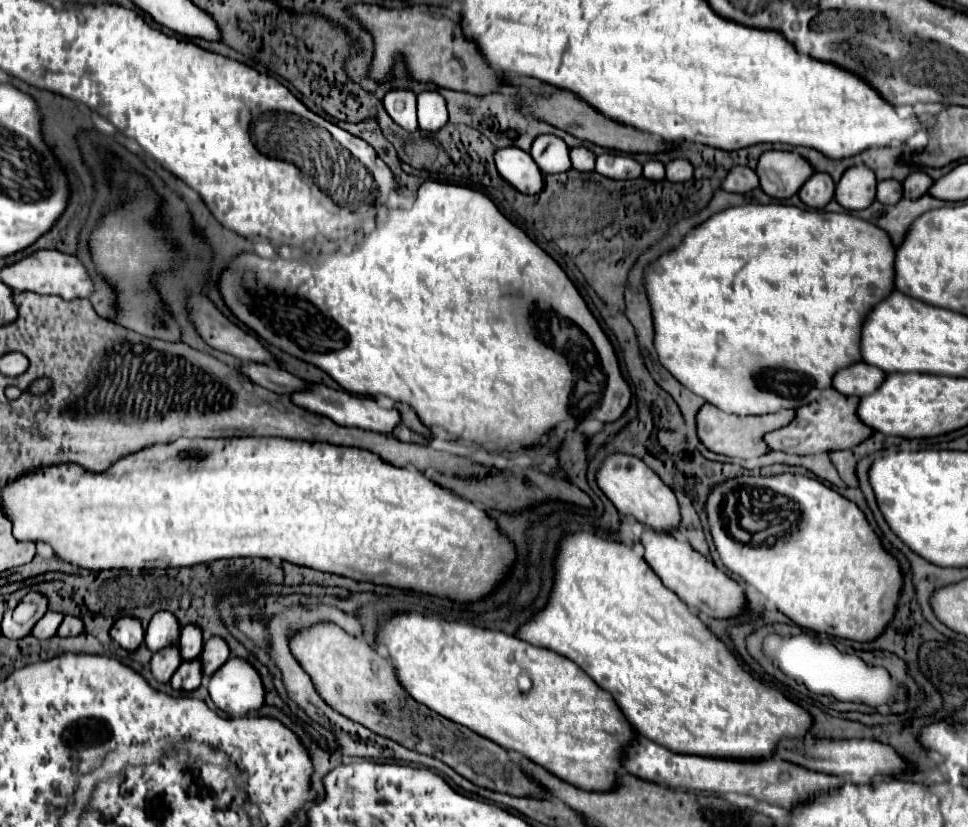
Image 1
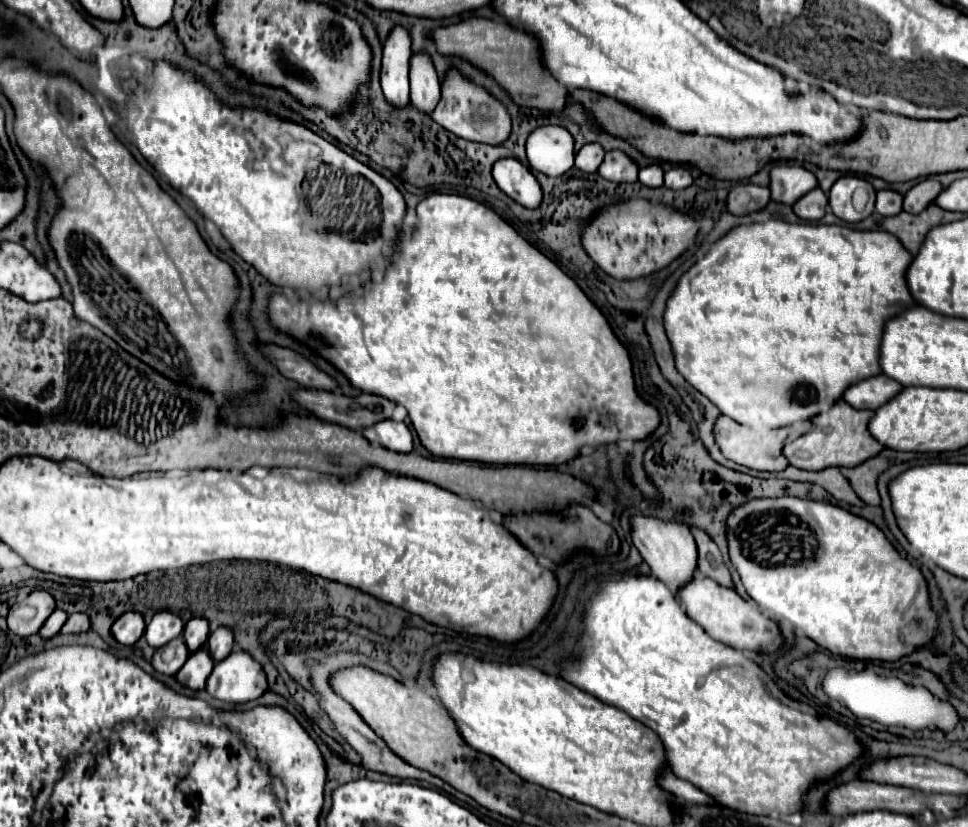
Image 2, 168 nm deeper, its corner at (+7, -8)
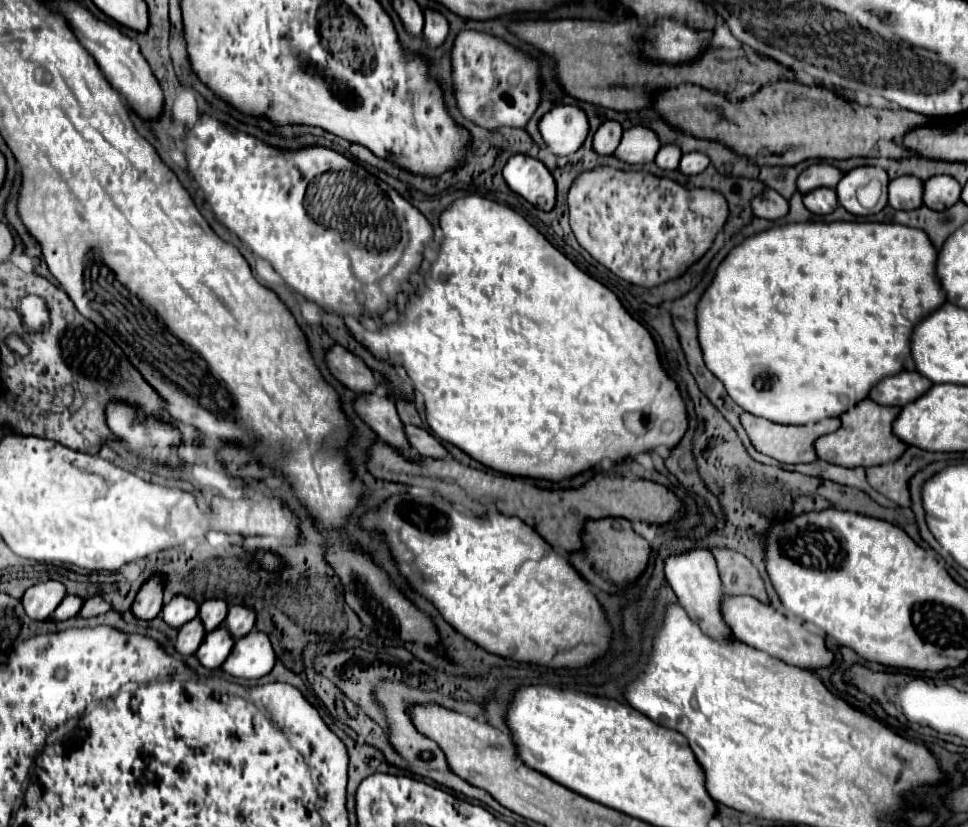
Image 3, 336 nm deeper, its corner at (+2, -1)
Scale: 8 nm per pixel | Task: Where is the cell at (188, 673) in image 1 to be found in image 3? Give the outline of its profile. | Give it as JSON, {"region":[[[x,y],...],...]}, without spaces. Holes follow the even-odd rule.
{"region":[[[218,627],[204,637],[200,649],[196,651],[196,657],[204,667],[216,669],[226,661],[228,653],[232,651],[232,645],[234,645],[234,637],[224,627]]]}

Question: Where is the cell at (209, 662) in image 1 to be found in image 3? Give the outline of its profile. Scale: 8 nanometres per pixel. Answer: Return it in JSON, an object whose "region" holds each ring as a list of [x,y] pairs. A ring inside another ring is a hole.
{"region":[[[234,605],[228,611],[228,617],[224,621],[226,629],[232,633],[234,639],[240,639],[246,633],[250,633],[254,623],[256,623],[256,611],[252,607],[244,607],[244,605]]]}

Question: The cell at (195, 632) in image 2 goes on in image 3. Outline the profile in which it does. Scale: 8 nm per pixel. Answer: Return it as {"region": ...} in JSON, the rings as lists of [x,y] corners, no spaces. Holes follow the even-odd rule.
{"region":[[[206,599],[202,605],[200,605],[200,619],[206,627],[206,631],[212,631],[214,627],[220,627],[222,621],[226,619],[226,613],[228,613],[228,605],[224,599]]]}

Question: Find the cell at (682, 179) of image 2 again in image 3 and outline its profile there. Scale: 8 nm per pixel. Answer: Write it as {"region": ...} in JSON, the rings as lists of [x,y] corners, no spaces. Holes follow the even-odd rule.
{"region":[[[692,151],[692,153],[682,155],[680,171],[686,173],[686,175],[696,175],[696,173],[702,173],[702,171],[708,167],[708,163],[710,163],[708,155],[698,153],[698,151]]]}

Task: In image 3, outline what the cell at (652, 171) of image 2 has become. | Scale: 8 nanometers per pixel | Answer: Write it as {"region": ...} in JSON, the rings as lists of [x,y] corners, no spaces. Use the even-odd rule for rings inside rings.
{"region":[[[668,143],[664,147],[660,147],[658,155],[656,155],[656,165],[660,169],[666,169],[666,171],[672,171],[672,169],[678,169],[678,163],[680,163],[680,157],[682,157],[682,151],[676,143]]]}

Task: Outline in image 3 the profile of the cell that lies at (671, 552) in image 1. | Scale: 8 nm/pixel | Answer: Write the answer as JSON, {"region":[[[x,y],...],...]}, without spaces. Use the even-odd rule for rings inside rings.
{"region":[[[724,597],[724,619],[738,641],[766,651],[768,655],[782,659],[788,665],[802,667],[808,671],[816,671],[828,667],[834,661],[834,653],[826,647],[824,637],[818,633],[810,633],[802,623],[788,619],[786,615],[778,613],[774,607],[760,603],[754,597]]]}

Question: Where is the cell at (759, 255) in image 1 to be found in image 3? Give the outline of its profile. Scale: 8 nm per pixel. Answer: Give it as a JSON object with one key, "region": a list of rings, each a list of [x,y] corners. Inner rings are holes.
{"region":[[[790,223],[772,227],[738,245],[718,267],[714,283],[706,289],[698,303],[698,339],[702,345],[706,367],[724,383],[728,395],[748,413],[766,417],[774,423],[806,425],[828,417],[840,417],[858,401],[868,399],[872,387],[902,371],[914,371],[912,359],[912,329],[946,303],[946,293],[936,277],[938,251],[922,229],[912,229],[898,223]]]}

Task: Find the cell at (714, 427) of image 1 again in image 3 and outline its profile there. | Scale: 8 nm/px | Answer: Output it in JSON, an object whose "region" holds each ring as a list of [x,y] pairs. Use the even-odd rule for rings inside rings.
{"region":[[[742,413],[740,419],[742,419],[742,425],[744,425],[752,445],[758,451],[762,451],[764,455],[770,455],[782,463],[812,463],[812,461],[816,461],[818,455],[814,449],[814,441],[840,427],[840,419],[826,419],[826,421],[808,423],[808,425],[778,425],[778,423],[772,423],[768,419],[756,417],[752,413]]]}

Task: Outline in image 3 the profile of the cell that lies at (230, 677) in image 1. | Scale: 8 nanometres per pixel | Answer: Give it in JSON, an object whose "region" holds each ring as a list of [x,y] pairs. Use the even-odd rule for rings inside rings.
{"region":[[[254,631],[238,639],[224,661],[224,671],[242,679],[260,679],[272,671],[276,653],[266,633]]]}

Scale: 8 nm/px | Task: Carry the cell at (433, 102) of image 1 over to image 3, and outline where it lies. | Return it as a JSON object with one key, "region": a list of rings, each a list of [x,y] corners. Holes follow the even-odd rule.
{"region":[[[426,9],[424,11],[424,17],[426,17],[426,23],[424,23],[424,37],[430,45],[440,45],[446,35],[448,35],[448,21],[446,17],[440,13],[440,11],[434,11],[434,9]]]}

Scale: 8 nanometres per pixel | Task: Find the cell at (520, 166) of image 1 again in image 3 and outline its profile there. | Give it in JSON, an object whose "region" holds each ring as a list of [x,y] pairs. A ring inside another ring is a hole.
{"region":[[[514,155],[504,167],[504,179],[514,193],[522,195],[534,207],[552,211],[556,205],[556,183],[542,161],[526,155]]]}

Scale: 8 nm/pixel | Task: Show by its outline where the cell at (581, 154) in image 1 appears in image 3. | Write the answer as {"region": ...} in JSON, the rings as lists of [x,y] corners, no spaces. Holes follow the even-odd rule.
{"region":[[[606,121],[598,127],[594,135],[594,151],[602,155],[612,155],[620,143],[622,125],[618,121]]]}

